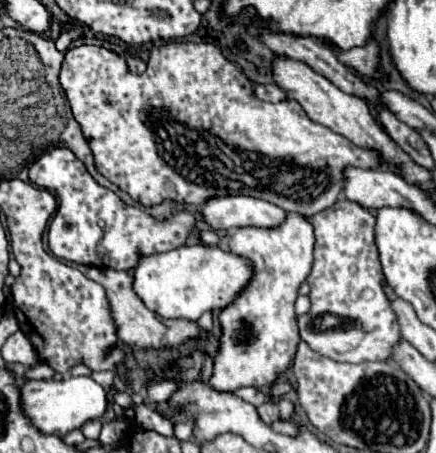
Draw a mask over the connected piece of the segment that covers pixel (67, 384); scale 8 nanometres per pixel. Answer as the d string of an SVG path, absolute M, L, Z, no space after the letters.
M67 376L61 382L55 380L29 380L21 388L23 412L43 430L43 434L65 434L79 430L89 420L99 420L107 412L107 394L91 376Z

